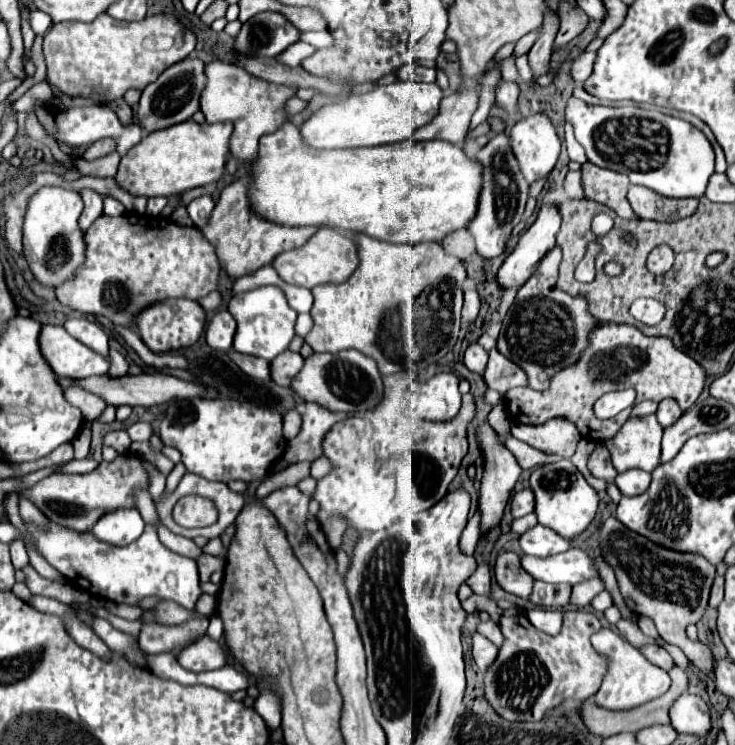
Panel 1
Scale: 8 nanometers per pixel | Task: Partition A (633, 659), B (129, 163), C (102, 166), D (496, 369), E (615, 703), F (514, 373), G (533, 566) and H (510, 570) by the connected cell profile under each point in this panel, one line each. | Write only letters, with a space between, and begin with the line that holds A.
A E
B
C
D F
G
H

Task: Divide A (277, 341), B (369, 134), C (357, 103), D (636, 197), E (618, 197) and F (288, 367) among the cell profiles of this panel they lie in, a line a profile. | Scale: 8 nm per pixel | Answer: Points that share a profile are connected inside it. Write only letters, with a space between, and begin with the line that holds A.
A
B C
D
E
F

